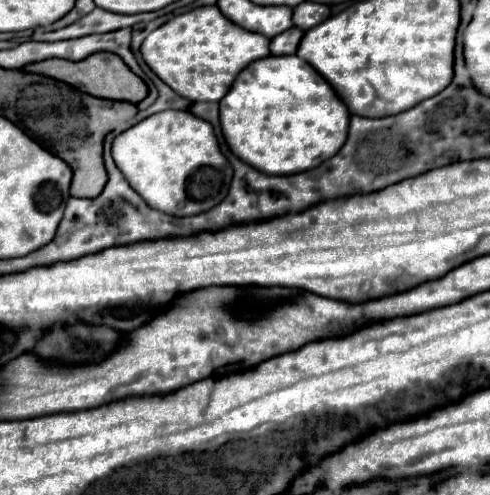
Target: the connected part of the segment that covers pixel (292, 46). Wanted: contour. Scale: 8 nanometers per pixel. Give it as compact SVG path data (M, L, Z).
M297 26L285 30L285 34L279 34L277 38L271 40L271 54L295 54L297 46L303 38L303 30L297 30Z

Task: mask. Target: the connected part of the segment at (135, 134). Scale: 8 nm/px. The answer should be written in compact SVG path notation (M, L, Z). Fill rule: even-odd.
M163 110L141 120L139 124L121 132L113 140L111 154L119 170L125 174L125 178L133 186L133 190L137 190L151 208L163 210L173 216L193 216L193 214L211 210L227 196L229 182L233 178L233 170L223 170L227 168L227 158L219 150L219 142L217 142L213 126L207 120L187 110Z

